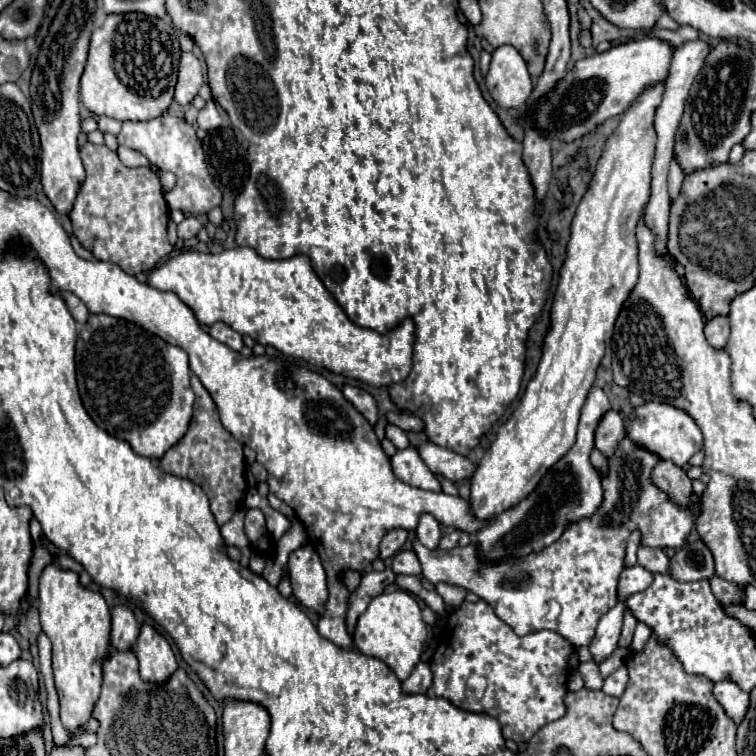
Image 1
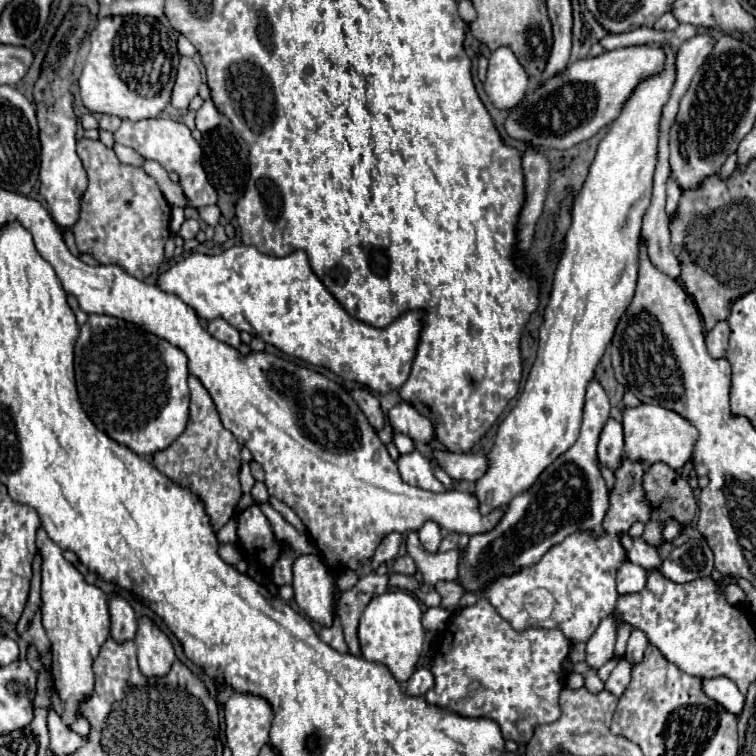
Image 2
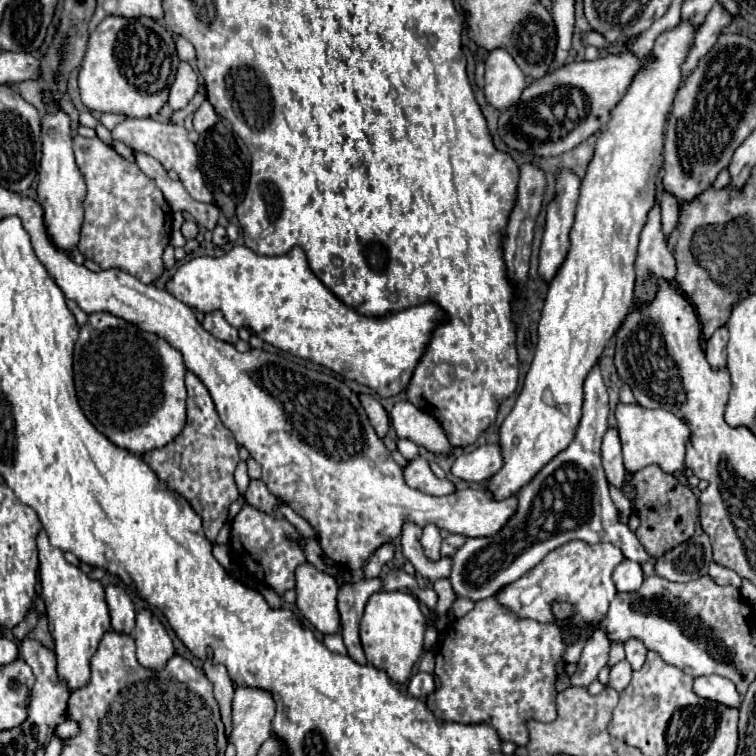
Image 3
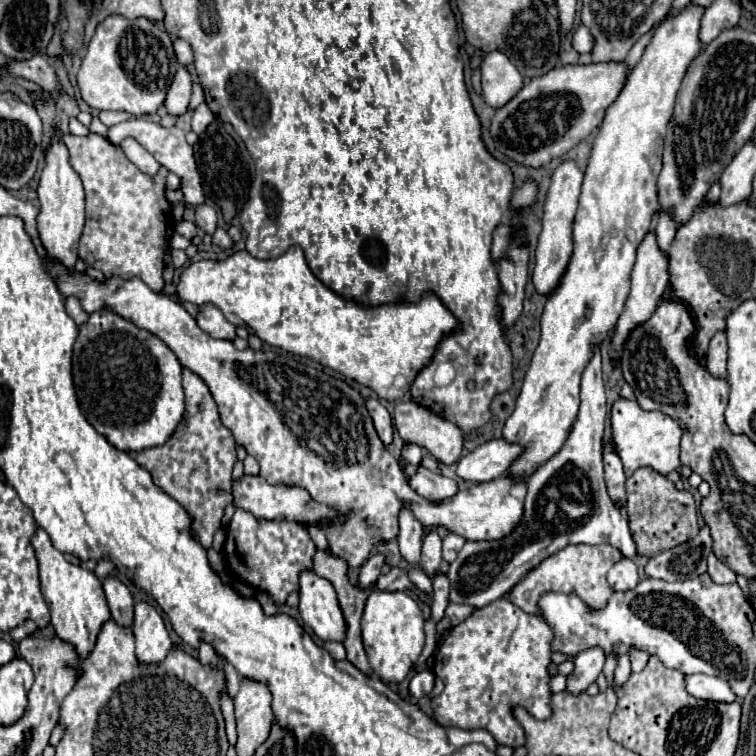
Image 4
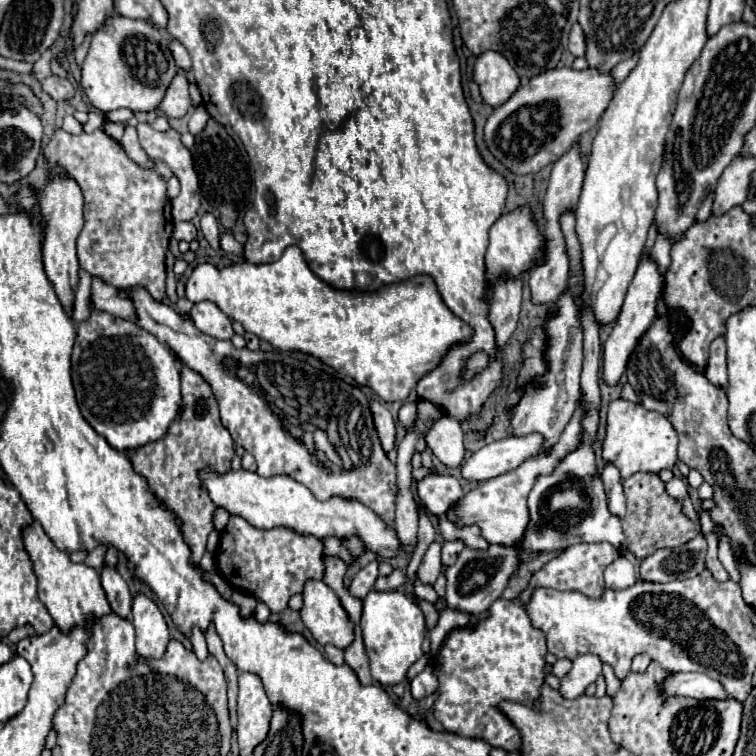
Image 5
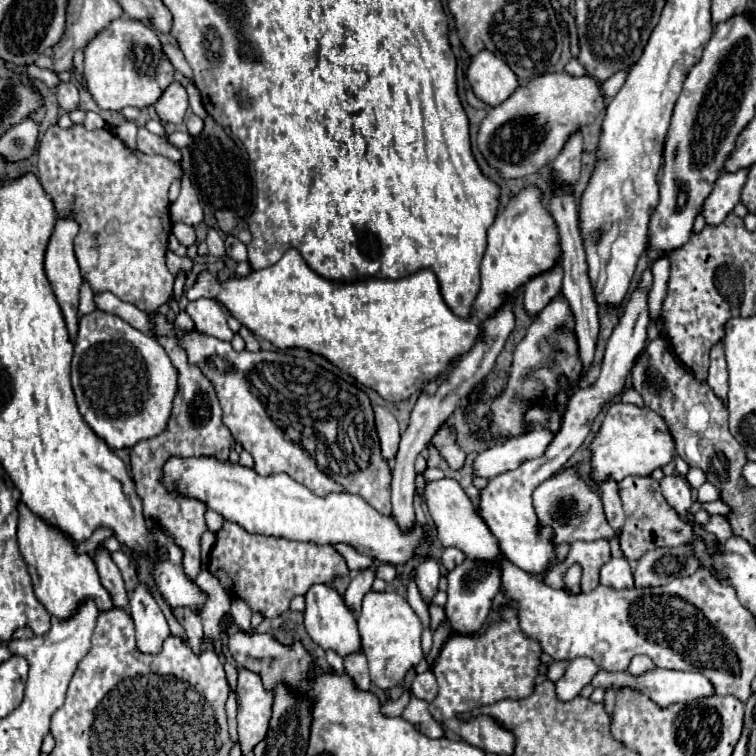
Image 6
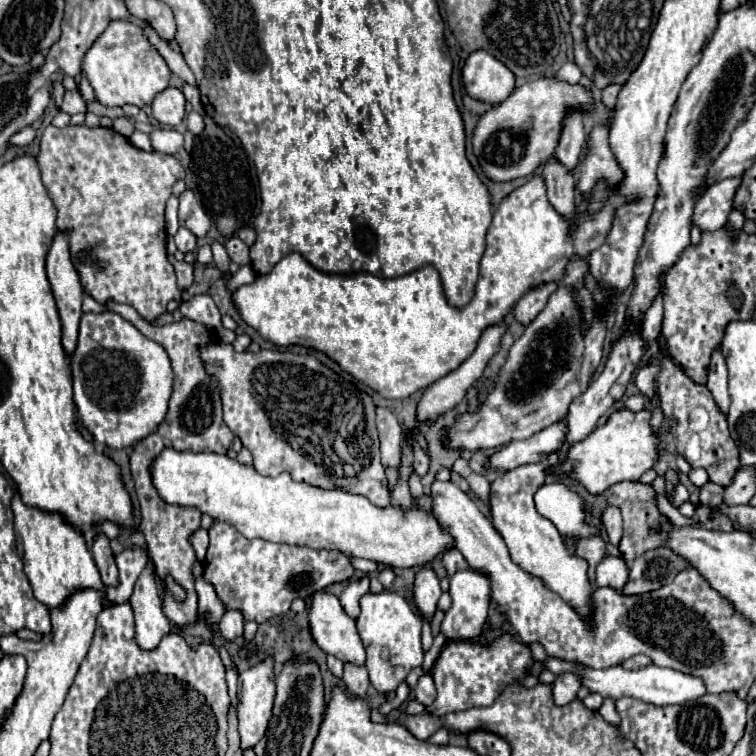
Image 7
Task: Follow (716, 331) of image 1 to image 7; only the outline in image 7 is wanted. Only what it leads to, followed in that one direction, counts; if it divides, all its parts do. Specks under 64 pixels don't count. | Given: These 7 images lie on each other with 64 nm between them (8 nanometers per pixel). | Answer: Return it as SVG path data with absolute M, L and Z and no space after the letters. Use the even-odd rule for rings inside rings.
M714 350L712 360L710 360L710 372L708 372L708 390L712 392L716 406L720 412L728 414L730 406L730 394L728 394L728 370L726 370L726 360L720 350Z

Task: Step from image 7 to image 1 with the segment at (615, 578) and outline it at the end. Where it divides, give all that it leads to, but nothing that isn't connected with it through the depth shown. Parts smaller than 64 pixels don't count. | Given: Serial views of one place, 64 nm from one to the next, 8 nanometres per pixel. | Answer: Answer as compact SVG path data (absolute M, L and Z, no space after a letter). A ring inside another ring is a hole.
M626 566L618 580L618 598L626 600L628 596L642 592L652 584L652 574L640 566Z

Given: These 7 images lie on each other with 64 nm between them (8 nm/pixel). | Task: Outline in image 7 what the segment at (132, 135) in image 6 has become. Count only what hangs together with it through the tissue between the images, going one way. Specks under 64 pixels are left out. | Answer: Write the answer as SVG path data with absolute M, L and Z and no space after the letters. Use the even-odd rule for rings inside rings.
M118 116L116 120L114 120L114 126L112 126L116 132L120 132L124 138L130 138L132 136L132 132L134 132L134 124L132 124L132 120L130 118L126 118L126 116Z

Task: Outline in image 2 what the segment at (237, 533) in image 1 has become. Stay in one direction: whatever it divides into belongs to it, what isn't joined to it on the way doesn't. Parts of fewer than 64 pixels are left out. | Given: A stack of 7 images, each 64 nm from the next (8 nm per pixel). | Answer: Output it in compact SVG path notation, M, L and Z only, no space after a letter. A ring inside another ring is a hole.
M232 518L228 524L224 524L224 528L218 530L216 538L222 544L236 544L238 542L238 536L236 536L236 518Z

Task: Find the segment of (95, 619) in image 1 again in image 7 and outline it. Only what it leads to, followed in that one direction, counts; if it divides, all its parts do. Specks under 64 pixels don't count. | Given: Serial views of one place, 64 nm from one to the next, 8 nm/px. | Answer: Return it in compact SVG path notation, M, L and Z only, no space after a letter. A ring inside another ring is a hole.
M16 492L12 498L14 512L14 532L18 554L24 562L24 572L34 588L34 596L48 608L58 608L66 598L80 588L104 590L100 572L92 558L92 552L86 546L86 540L80 530L76 530L62 514L46 512L40 508L26 506Z

